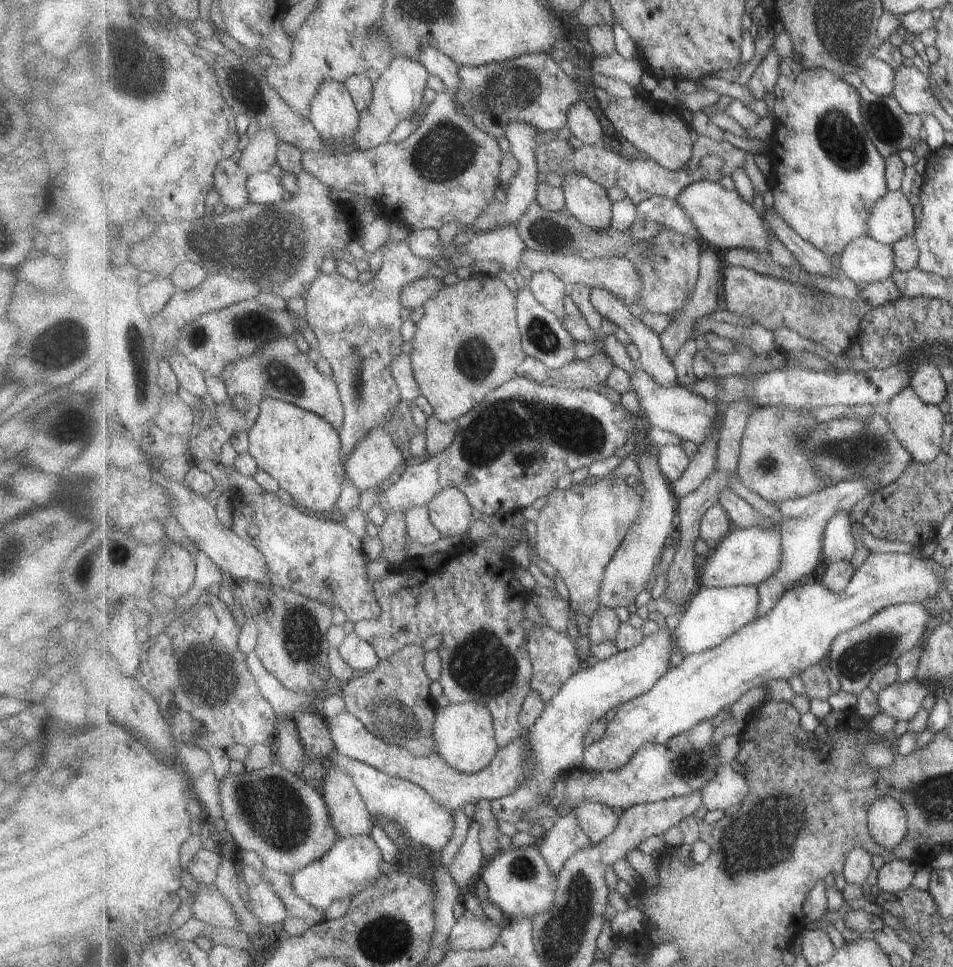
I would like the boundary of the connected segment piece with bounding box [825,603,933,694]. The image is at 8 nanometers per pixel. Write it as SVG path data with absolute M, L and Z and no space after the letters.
M903 603L884 608L863 624L840 634L828 652L825 664L837 672L844 691L861 694L876 672L895 662L922 640L932 616L932 611L922 603Z

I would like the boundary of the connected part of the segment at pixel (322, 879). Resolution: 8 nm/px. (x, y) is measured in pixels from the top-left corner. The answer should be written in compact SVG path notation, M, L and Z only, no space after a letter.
M369 834L341 837L321 860L295 871L292 875L294 891L309 904L326 911L339 899L353 898L371 887L381 875L383 856Z

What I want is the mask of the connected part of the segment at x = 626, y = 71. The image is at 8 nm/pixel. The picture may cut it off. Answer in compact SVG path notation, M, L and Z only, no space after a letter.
M619 52L607 56L597 55L591 63L591 72L595 75L605 75L616 79L624 80L630 85L639 86L643 70L639 60L633 57L627 60Z

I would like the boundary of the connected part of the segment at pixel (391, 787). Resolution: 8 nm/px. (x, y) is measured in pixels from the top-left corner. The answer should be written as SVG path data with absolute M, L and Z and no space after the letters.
M335 750L324 763L325 769L341 767L353 778L360 795L364 798L375 820L387 817L404 828L404 833L412 838L412 842L422 845L433 857L436 857L451 840L455 830L455 813L444 806L421 785L399 777L391 776L373 765L352 759Z

